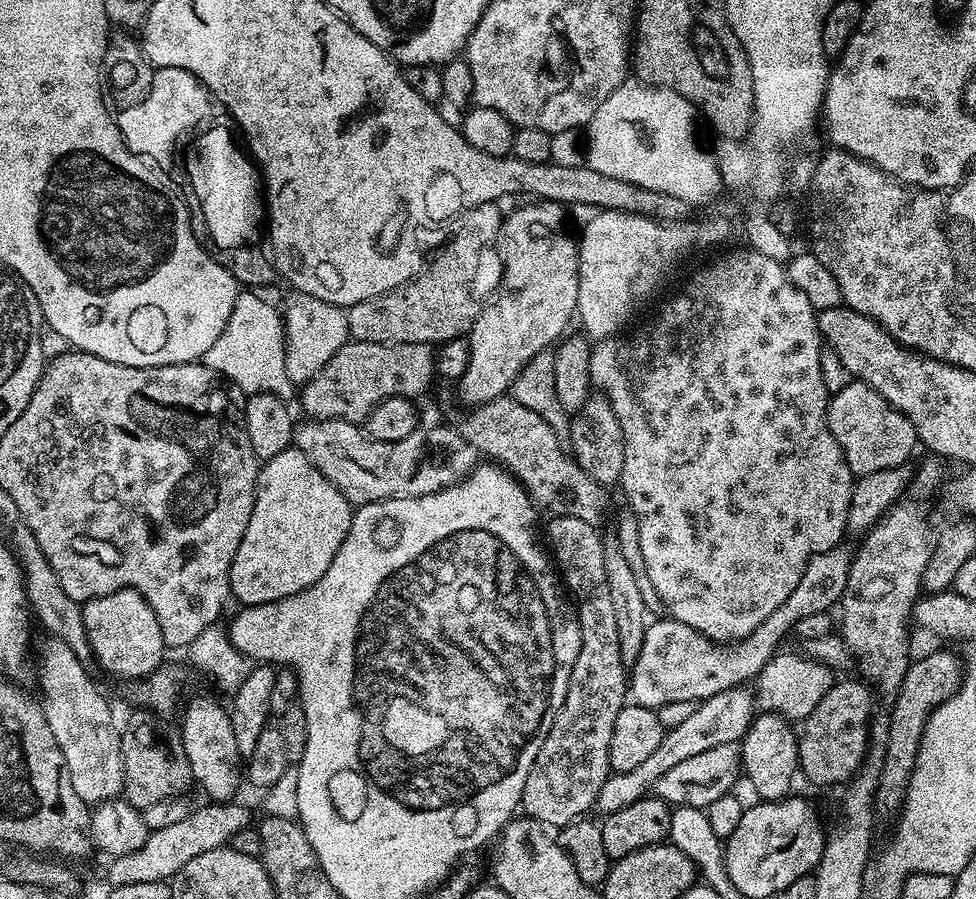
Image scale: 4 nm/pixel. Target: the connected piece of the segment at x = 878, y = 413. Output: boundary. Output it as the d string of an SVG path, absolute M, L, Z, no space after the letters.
M853 379L842 390L831 393L828 429L830 434L834 434L853 477L874 474L874 470L886 470L890 466L905 463L912 447L918 444L911 422L897 408L890 407L878 390L857 379Z

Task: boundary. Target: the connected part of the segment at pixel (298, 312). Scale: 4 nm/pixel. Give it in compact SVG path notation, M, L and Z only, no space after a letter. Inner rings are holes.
M292 294L288 305L282 308L282 315L284 317L286 374L290 374L290 382L294 386L303 386L310 382L310 378L314 378L314 374L318 374L318 370L322 370L322 366L326 366L326 362L330 362L330 358L334 358L334 354L338 354L338 350L342 350L344 344L349 343L348 313L339 304L322 302L322 298Z

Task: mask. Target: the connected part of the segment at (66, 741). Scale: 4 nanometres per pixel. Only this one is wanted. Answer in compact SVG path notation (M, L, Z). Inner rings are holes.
M59 638L45 639L40 648L40 692L42 707L46 714L46 722L50 722L50 730L54 730L54 738L62 750L62 758L66 758L66 770L70 770L70 783L78 798L89 806L100 804L104 800L117 799L124 790L124 763L120 749L121 725L116 725L112 717L112 708L108 700L96 689L94 681L88 677L85 661L77 658L74 650L66 646Z

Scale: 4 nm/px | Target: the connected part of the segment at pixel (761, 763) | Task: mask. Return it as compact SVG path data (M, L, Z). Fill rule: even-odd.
M761 711L740 744L740 762L743 775L746 780L748 776L761 801L785 799L793 791L792 779L798 776L800 742L797 729L780 713Z

